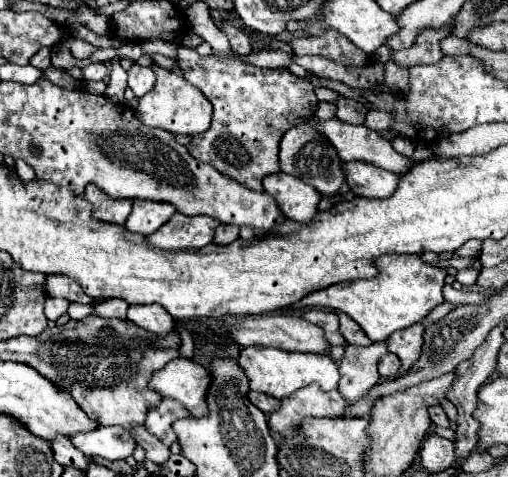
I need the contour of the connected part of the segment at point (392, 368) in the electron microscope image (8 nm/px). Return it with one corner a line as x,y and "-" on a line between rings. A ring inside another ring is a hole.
387,352
387,354
379,360
379,364
377,364
377,372
379,372
379,376
383,376
383,378
393,378
393,376
397,376
399,366
401,366
401,362
397,360
397,356
393,356
391,352

